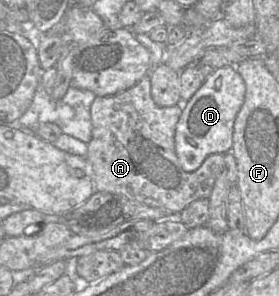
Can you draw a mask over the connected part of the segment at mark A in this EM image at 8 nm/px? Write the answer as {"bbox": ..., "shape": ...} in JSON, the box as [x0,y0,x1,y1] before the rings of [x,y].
{"bbox":[85,75,224,215],"shape":[[[149,75],[144,76],[137,84],[125,91],[95,97],[90,107],[92,138],[88,143],[85,158],[91,165],[97,192],[121,195],[177,215],[193,201],[209,199],[217,177],[224,170],[224,154],[209,155],[193,172],[182,169],[175,151],[175,129],[183,111],[182,103],[171,107],[158,106],[151,96]]]}

